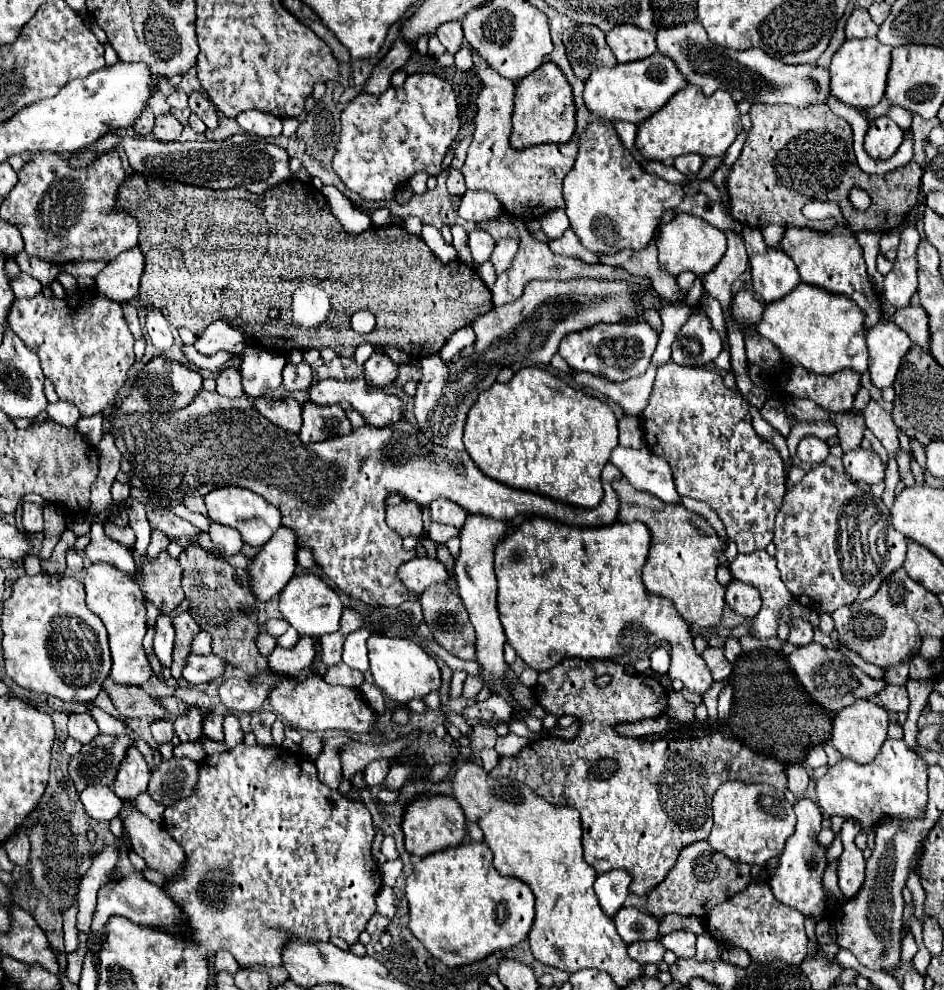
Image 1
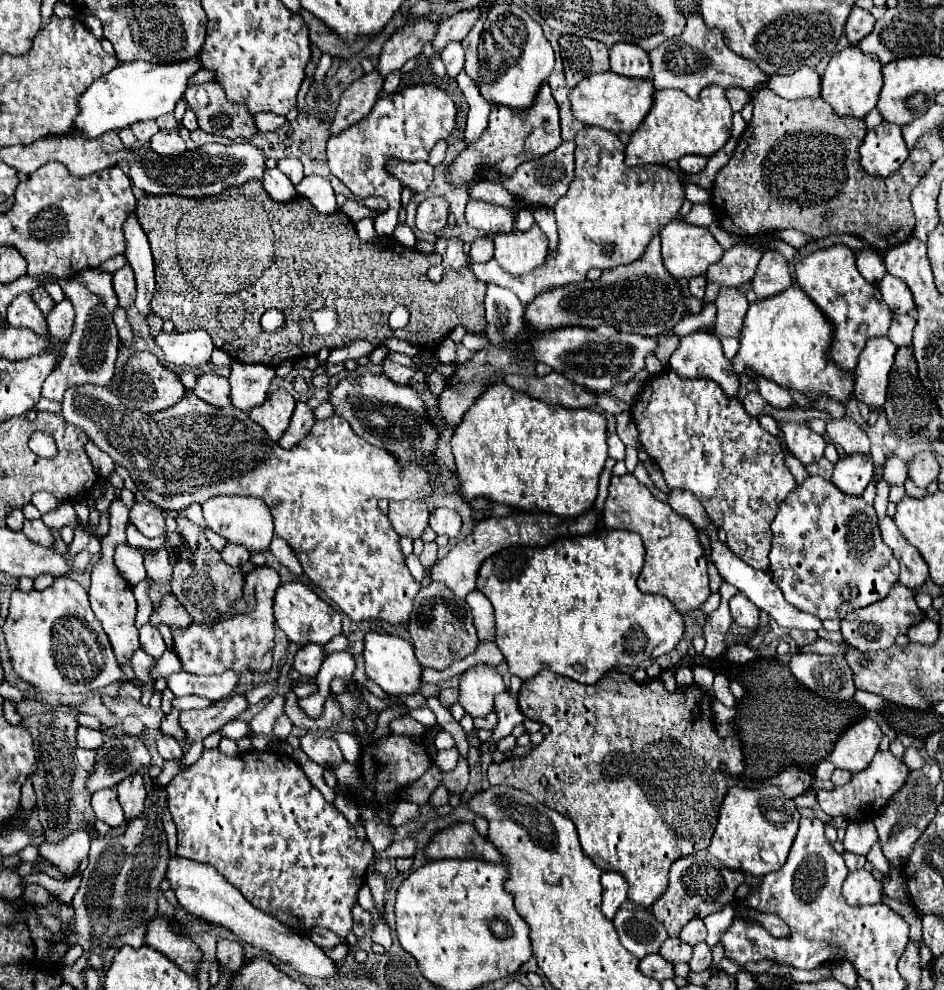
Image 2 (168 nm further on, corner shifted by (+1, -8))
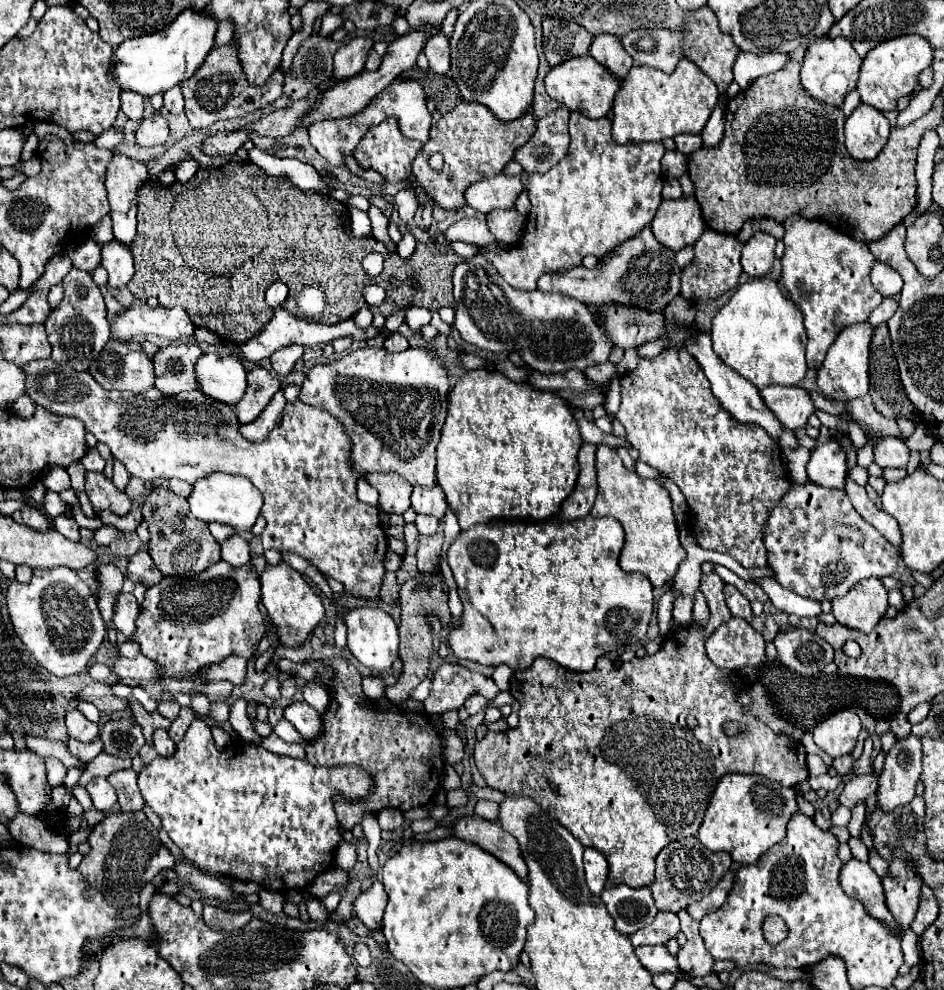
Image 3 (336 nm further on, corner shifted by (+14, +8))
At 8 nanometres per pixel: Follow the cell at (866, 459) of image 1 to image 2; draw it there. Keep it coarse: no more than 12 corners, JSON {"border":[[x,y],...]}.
{"border":[[853,454],[835,464],[831,480],[861,496],[873,480],[871,456]]}

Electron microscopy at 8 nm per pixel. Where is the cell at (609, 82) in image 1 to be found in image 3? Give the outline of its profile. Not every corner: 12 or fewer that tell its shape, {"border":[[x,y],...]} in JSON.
{"border":[[570,58],[544,78],[550,98],[588,118],[612,108],[618,80]]}

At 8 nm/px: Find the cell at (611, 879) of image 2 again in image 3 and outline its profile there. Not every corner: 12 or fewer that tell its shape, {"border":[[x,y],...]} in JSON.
{"border":[[584,848],[584,870],[590,892],[600,894],[608,864],[596,848]]}

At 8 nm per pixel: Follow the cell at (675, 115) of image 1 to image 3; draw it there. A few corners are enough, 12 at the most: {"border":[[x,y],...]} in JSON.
{"border":[[688,58],[632,66],[614,96],[618,144],[700,134],[716,84]]}

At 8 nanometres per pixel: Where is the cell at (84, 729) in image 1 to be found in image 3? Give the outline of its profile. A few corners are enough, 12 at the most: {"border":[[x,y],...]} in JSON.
{"border":[[82,712],[66,714],[70,738],[92,742],[98,736],[98,726]]}

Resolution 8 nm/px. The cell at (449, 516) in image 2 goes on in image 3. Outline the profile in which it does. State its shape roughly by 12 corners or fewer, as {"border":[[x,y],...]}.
{"border":[[416,486],[412,508],[440,520],[448,512],[444,490]]}

